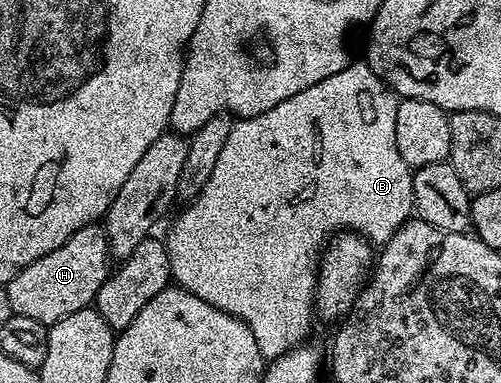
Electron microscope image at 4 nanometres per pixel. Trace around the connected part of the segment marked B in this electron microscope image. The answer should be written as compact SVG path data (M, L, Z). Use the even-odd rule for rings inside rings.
M354 60L339 75L331 75L331 79L323 79L315 83L315 87L307 87L307 91L299 91L299 95L291 95L291 99L283 99L271 111L263 111L263 115L240 118L234 124L227 143L223 143L223 151L219 151L219 159L211 171L211 179L197 196L188 202L189 205L173 221L169 229L167 244L171 259L172 280L191 295L199 295L211 307L219 307L219 311L227 311L232 317L238 317L255 335L255 343L259 343L259 351L267 359L282 357L289 349L296 349L306 340L309 328L315 318L315 298L317 295L317 270L319 258L334 235L342 231L360 233L366 241L380 247L399 231L405 221L414 216L413 208L413 175L414 170L403 163L403 155L399 155L399 143L395 143L395 115L397 114L398 96L381 79L364 60Z

